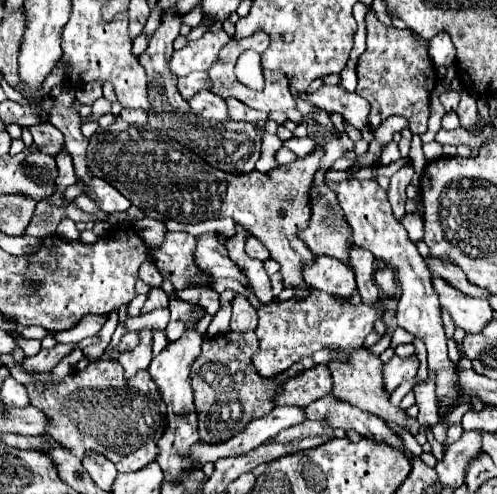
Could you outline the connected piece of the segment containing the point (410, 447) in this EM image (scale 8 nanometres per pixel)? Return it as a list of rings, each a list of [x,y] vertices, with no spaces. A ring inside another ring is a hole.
[[[386,422],[394,432],[400,434],[404,440],[406,449],[416,456],[420,456],[423,453],[422,446],[417,442],[416,438],[403,427],[396,425],[395,423]]]

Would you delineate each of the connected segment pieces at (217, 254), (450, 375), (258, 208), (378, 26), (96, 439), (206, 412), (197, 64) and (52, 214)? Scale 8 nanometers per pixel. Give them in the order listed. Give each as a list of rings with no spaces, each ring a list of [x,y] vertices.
[[[215,234],[197,236],[195,266],[213,278],[233,278],[239,280],[241,284],[247,284],[245,272],[235,262],[231,262],[231,258],[227,256],[227,248],[219,244]]]
[[[343,180],[343,182],[327,182],[329,188],[337,194],[339,206],[343,208],[343,214],[347,216],[347,224],[351,224],[353,240],[357,246],[373,252],[377,260],[387,262],[397,272],[397,282],[401,286],[401,298],[397,308],[397,324],[411,332],[413,336],[421,338],[427,346],[427,364],[429,364],[429,376],[435,378],[437,386],[437,400],[445,400],[455,396],[459,392],[459,380],[455,380],[455,366],[447,356],[447,336],[441,324],[441,308],[439,300],[435,296],[435,290],[431,288],[431,274],[417,252],[415,244],[409,240],[407,230],[401,226],[401,222],[395,218],[391,204],[387,200],[387,192],[375,182],[359,182],[359,180]]]
[[[123,120],[113,122],[107,130],[99,128],[87,150],[93,174],[115,186],[149,218],[159,222],[177,220],[183,224],[197,224],[225,216],[233,218],[257,236],[271,252],[271,258],[281,264],[285,288],[295,288],[295,298],[305,298],[309,294],[309,286],[301,278],[301,268],[315,260],[315,254],[297,238],[297,232],[303,230],[311,218],[307,192],[321,156],[323,150],[317,146],[311,156],[279,166],[269,176],[261,176],[257,170],[247,176],[229,176],[211,168],[207,162],[201,162],[193,152],[187,152],[183,144],[149,128],[149,124],[127,124]]]
[[[375,12],[367,14],[367,50],[357,62],[357,94],[371,102],[369,126],[375,130],[379,124],[391,114],[405,116],[412,134],[419,136],[427,131],[429,119],[429,96],[437,84],[435,66],[427,56],[427,48],[423,48],[411,30],[385,28]]]
[[[95,360],[85,370],[69,374],[61,382],[53,382],[51,372],[35,372],[33,380],[45,384],[45,390],[29,384],[27,392],[31,406],[49,418],[47,434],[79,460],[97,452],[111,460],[119,472],[137,472],[159,454],[157,440],[167,430],[167,406],[147,370],[127,380],[117,360]]]
[[[227,332],[225,336],[219,335],[209,338],[201,346],[201,353],[191,370],[193,380],[193,394],[195,394],[195,406],[199,412],[199,436],[205,442],[223,442],[231,436],[243,432],[243,428],[253,418],[263,418],[271,408],[275,408],[275,396],[283,382],[287,382],[291,376],[297,376],[303,372],[303,364],[293,364],[283,376],[265,380],[255,372],[255,366],[251,364],[251,356],[259,348],[259,340],[253,332],[235,334]]]
[[[213,24],[199,40],[187,42],[183,50],[175,50],[171,58],[171,72],[175,76],[187,76],[195,70],[209,70],[217,60],[219,50],[231,38],[225,34],[221,24]]]
[[[41,200],[37,204],[37,212],[35,212],[35,218],[33,218],[33,224],[27,226],[27,232],[29,236],[35,236],[35,238],[47,238],[47,236],[53,236],[55,234],[55,228],[57,224],[63,220],[63,218],[71,218],[73,222],[97,222],[97,216],[95,214],[87,214],[83,212],[81,208],[77,208],[75,204],[69,204],[69,206],[53,206],[51,202],[47,200]]]

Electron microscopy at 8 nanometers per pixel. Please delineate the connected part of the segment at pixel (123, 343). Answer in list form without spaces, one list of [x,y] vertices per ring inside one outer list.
[[[127,332],[127,334],[125,334],[121,340],[119,340],[119,346],[117,346],[117,350],[119,350],[119,352],[133,350],[137,344],[139,344],[139,336],[137,336],[137,332]]]

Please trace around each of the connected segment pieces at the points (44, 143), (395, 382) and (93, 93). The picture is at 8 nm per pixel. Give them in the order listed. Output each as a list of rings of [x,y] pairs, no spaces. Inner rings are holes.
[[[49,122],[37,124],[37,126],[31,126],[29,130],[33,134],[35,146],[41,152],[45,152],[49,156],[57,156],[59,152],[63,152],[63,148],[65,148],[65,136],[53,124],[49,124]]]
[[[417,354],[409,356],[409,358],[393,356],[393,360],[383,366],[385,390],[387,390],[387,392],[393,392],[403,380],[415,378],[417,370],[419,370],[419,358],[417,358]]]
[[[99,82],[87,83],[83,87],[77,87],[77,90],[76,99],[85,105],[92,105],[94,101],[103,96],[102,84]]]

